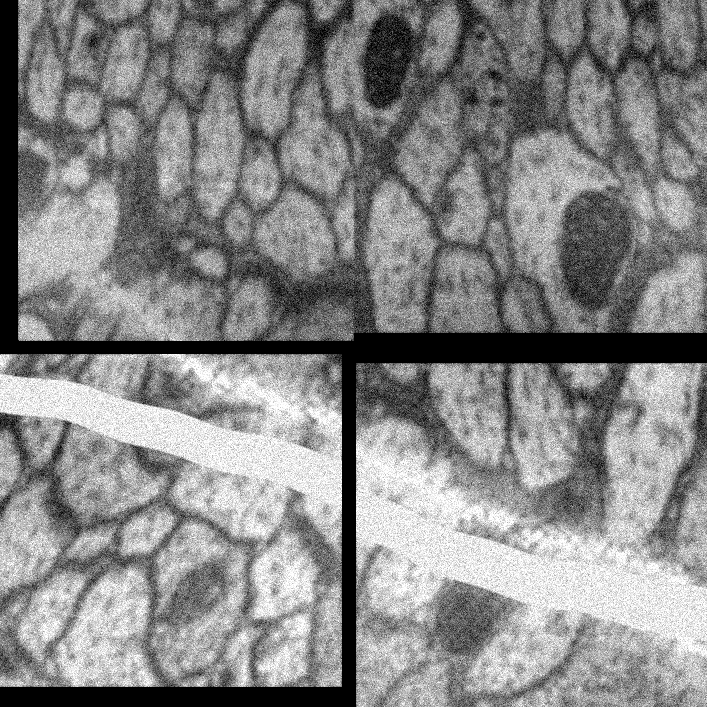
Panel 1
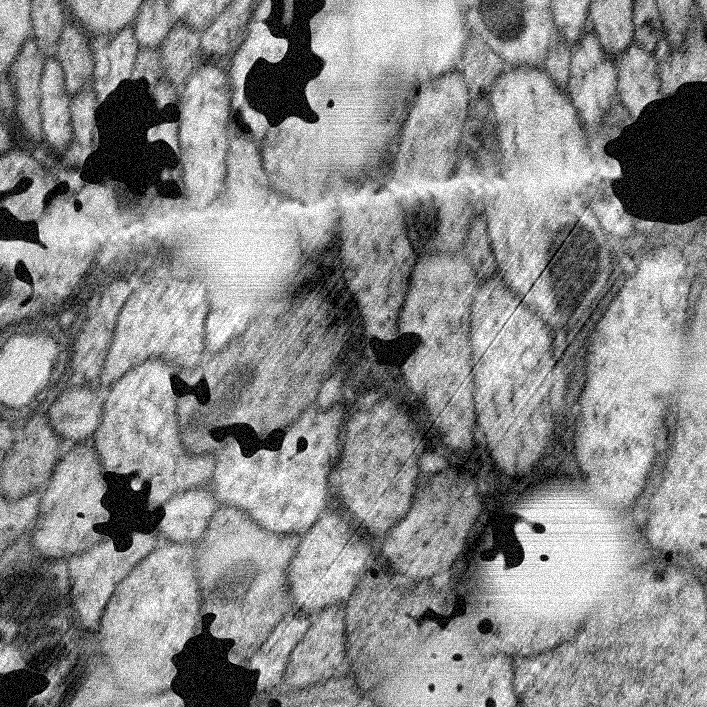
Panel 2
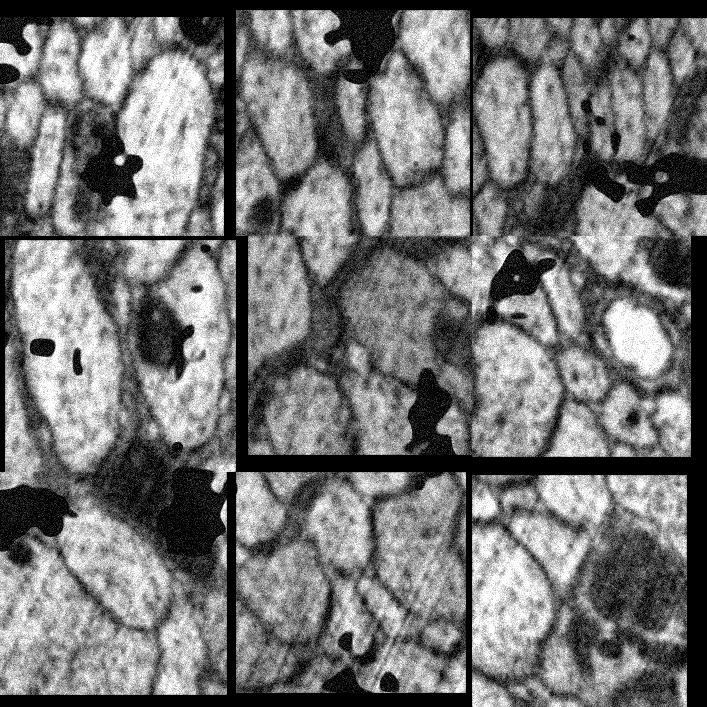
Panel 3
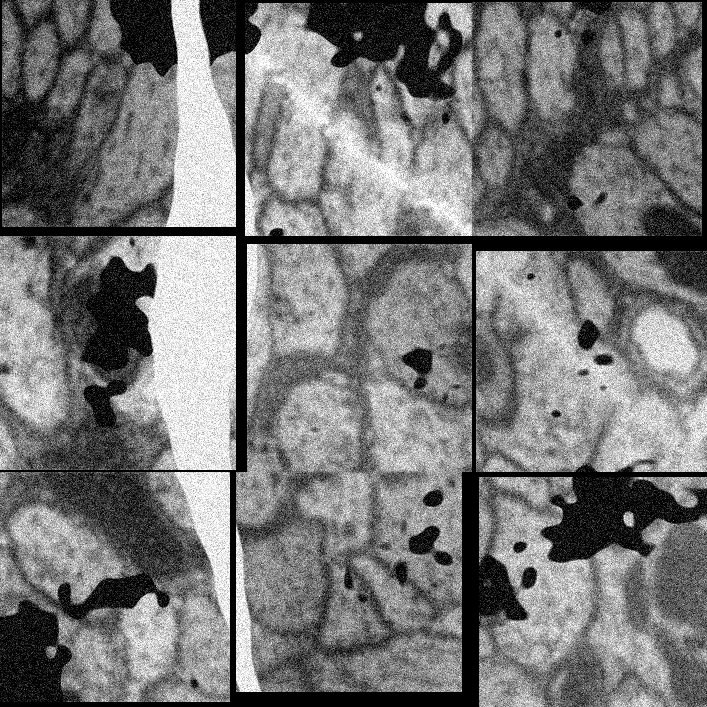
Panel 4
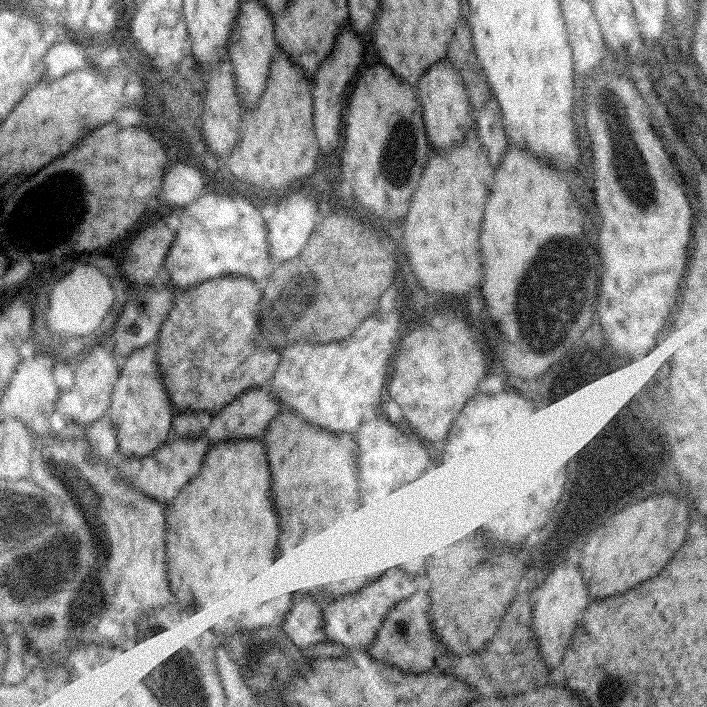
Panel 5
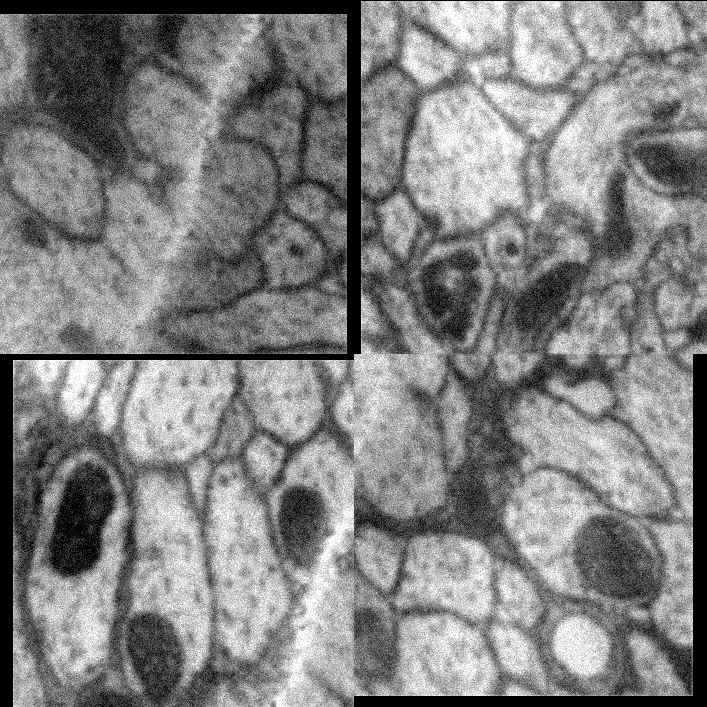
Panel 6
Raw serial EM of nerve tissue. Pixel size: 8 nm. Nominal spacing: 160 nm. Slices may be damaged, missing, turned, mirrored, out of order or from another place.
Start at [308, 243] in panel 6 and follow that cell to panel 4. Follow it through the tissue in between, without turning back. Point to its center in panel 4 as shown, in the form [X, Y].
[351, 623]

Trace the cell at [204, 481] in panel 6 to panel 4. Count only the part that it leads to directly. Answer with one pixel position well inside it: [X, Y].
[260, 187]

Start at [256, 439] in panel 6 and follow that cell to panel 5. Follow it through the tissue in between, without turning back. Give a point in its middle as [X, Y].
[447, 116]

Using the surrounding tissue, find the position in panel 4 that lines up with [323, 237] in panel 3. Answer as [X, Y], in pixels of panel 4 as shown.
[363, 264]

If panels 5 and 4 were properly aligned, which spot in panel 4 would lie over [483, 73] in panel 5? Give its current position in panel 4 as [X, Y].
[249, 103]

